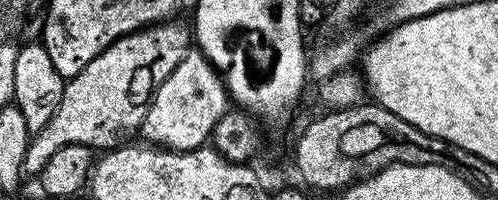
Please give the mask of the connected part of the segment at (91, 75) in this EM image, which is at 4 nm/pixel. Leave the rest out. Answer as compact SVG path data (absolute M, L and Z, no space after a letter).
M161 22L151 26L145 26L138 32L132 32L129 36L123 36L113 42L86 70L71 77L65 83L62 102L58 102L58 110L54 110L54 116L48 124L35 133L29 141L26 158L23 159L21 173L25 176L38 176L50 160L54 150L71 144L84 144L93 150L111 150L121 143L120 135L123 132L139 129L140 123L146 118L146 110L152 102L152 95L174 74L174 66L186 58L186 54L193 47L194 36L184 24L180 22Z

